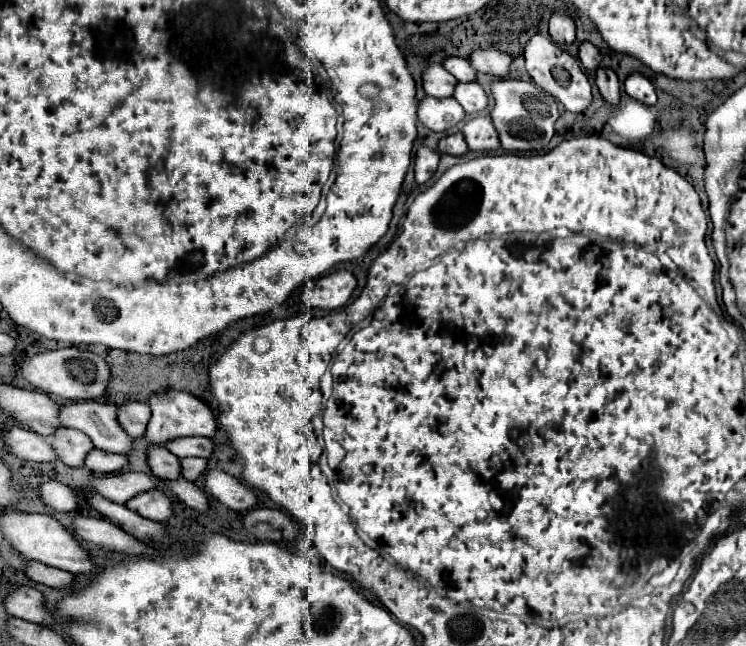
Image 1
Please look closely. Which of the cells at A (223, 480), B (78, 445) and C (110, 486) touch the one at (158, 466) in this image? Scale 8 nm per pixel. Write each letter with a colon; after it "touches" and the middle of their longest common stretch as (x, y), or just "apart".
A: apart
B: apart
C: touches (154, 477)

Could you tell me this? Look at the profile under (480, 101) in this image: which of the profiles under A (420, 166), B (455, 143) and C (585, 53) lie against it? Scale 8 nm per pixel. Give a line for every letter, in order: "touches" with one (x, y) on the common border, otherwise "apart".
A: apart
B: apart
C: apart

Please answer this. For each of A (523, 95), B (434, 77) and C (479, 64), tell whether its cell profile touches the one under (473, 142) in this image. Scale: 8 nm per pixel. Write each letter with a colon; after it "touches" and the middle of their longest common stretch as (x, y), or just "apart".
A: touches (495, 129)
B: apart
C: apart

